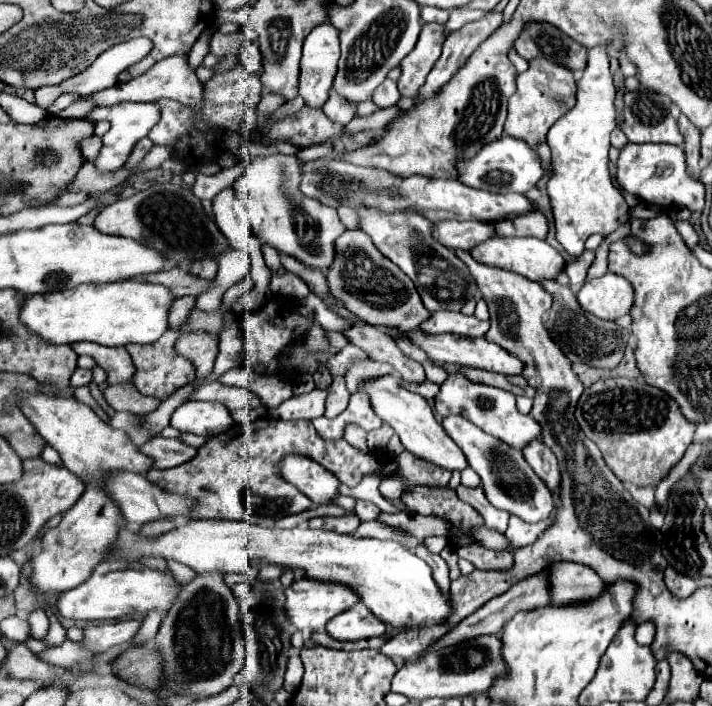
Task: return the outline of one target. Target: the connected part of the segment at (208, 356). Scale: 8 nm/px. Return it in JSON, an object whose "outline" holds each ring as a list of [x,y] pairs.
{"outline":[[[189,333],[177,339],[175,351],[189,359],[195,369],[195,381],[205,379],[213,371],[213,363],[217,357],[217,337],[211,339],[211,333]]]}

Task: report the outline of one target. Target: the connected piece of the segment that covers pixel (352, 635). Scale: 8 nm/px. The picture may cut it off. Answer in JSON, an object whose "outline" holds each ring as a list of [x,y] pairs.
{"outline":[[[361,603],[353,605],[353,609],[333,617],[333,621],[329,621],[329,625],[327,625],[327,633],[339,641],[359,641],[359,639],[379,637],[385,631],[387,631],[387,625],[381,619],[377,619]]]}

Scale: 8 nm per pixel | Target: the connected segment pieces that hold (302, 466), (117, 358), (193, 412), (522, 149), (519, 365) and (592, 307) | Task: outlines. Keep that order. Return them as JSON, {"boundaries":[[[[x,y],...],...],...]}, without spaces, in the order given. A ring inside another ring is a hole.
{"boundaries":[[[[287,455],[281,459],[279,469],[285,481],[295,485],[303,495],[307,495],[317,505],[329,503],[333,497],[337,497],[337,477],[321,469],[321,465],[317,465],[315,461],[309,461],[309,457]]],[[[77,341],[71,345],[77,355],[91,355],[99,367],[107,371],[107,383],[117,385],[117,383],[129,383],[133,379],[133,361],[125,347],[105,347],[89,341]]],[[[187,401],[179,405],[171,415],[171,427],[189,431],[195,435],[219,435],[225,433],[233,423],[231,413],[221,403]]],[[[503,135],[501,139],[485,145],[481,149],[481,153],[477,153],[477,157],[473,157],[469,161],[459,161],[457,169],[459,169],[461,183],[475,187],[475,189],[491,191],[491,193],[511,193],[511,191],[527,193],[543,177],[551,175],[551,169],[543,167],[543,161],[533,147],[529,147],[525,141],[513,139],[509,135]]],[[[417,331],[409,333],[409,337],[433,361],[455,363],[455,365],[465,365],[465,367],[477,367],[477,369],[485,369],[485,371],[493,371],[493,373],[503,373],[503,375],[519,375],[523,371],[523,367],[525,367],[519,357],[511,355],[509,351],[505,351],[503,347],[499,347],[495,343],[489,343],[483,337],[477,339],[477,341],[465,341],[465,337],[449,337],[449,335],[441,335],[441,337],[421,337],[421,333],[417,333]],[[429,349],[433,349],[433,351],[429,351]]],[[[605,273],[599,279],[589,279],[577,293],[577,301],[599,319],[615,321],[629,313],[633,305],[633,287],[615,273]]]]}

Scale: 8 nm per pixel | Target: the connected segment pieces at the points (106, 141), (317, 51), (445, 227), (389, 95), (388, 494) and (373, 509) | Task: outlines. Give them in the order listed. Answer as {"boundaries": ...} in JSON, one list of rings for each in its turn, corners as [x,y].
{"boundaries":[[[[119,103],[111,107],[97,107],[93,113],[89,113],[89,119],[93,121],[101,121],[101,119],[111,121],[111,129],[103,135],[103,147],[95,159],[97,171],[111,173],[111,171],[121,169],[127,163],[137,141],[143,139],[151,131],[151,127],[159,121],[159,117],[161,117],[161,111],[155,103]]],[[[330,23],[316,26],[303,43],[301,57],[301,87],[299,93],[305,105],[321,109],[329,99],[329,89],[337,73],[339,33]]],[[[441,221],[433,229],[433,237],[447,245],[449,249],[471,251],[479,243],[495,237],[493,223],[481,221]]],[[[385,79],[373,93],[373,103],[379,107],[379,109],[387,109],[387,107],[393,107],[397,105],[397,101],[401,99],[401,93],[397,89],[397,83],[391,81],[391,79]]],[[[387,475],[383,477],[381,485],[379,485],[379,491],[385,499],[393,499],[393,497],[401,497],[407,489],[407,479],[403,475]]],[[[357,499],[353,511],[355,511],[355,515],[357,515],[361,521],[371,521],[371,519],[377,517],[379,507],[373,505],[373,503],[369,503],[369,501],[361,501],[361,499]]]]}

